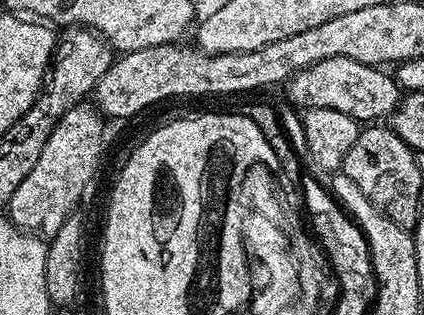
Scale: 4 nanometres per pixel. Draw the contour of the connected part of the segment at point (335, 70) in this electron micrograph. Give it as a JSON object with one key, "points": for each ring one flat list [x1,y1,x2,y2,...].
{"points":[[339,56,326,58,322,62,312,64,296,72,287,81,288,96,294,103,305,108,329,108,342,110,342,114,350,114,350,118,361,122,380,122,391,117,402,99,402,89,391,75,388,76,383,67,363,64,354,58]]}

